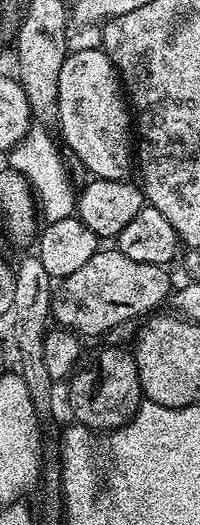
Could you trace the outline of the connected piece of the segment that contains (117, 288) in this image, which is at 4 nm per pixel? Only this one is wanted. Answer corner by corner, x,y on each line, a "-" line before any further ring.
115,247
98,248
97,253
91,255
91,259
87,259
79,271
75,271
75,275
67,275
56,286
52,294
52,320
60,328
85,339
109,333
120,321
129,321
132,317
144,318
160,310
157,308
164,301
166,304
170,300
174,285
169,272
163,265
135,263
135,259
127,259
127,255

